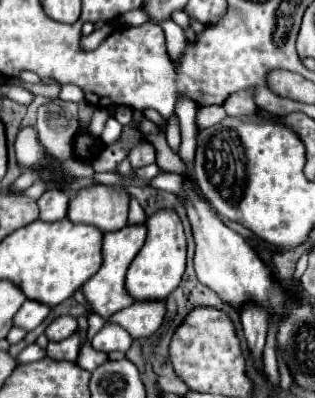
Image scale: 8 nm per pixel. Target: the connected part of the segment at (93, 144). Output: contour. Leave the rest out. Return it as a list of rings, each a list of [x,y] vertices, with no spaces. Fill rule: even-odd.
[[[78,131],[70,145],[72,145],[74,157],[78,157],[84,163],[90,163],[104,149],[104,143],[100,141],[100,137],[92,135],[90,131]]]

